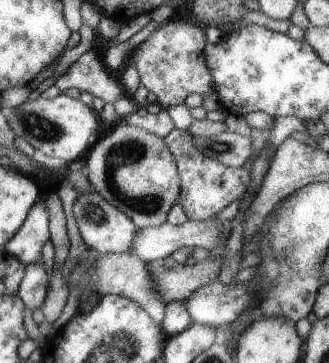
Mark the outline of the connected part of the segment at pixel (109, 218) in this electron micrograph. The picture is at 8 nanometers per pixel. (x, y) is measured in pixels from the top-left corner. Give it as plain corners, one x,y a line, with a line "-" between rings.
93,189
75,200
73,216
86,246
97,250
100,256
127,253
134,245
134,238
137,238
139,234
138,224
129,215
117,210

